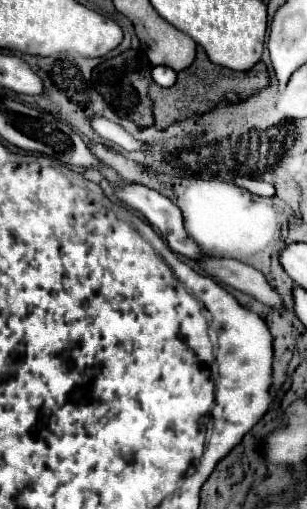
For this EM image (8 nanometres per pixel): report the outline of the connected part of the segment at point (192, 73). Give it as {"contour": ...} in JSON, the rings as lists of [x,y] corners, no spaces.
{"contour":[[[198,47],[196,51],[196,59],[194,63],[178,73],[178,81],[174,87],[160,87],[156,83],[150,85],[150,99],[154,101],[154,119],[156,119],[156,129],[166,129],[168,125],[206,113],[208,111],[208,101],[210,103],[238,103],[240,99],[246,99],[250,95],[254,95],[256,91],[260,91],[262,87],[268,85],[268,71],[264,67],[264,63],[254,65],[250,71],[246,73],[236,73],[224,67],[214,65],[202,47]]]}

